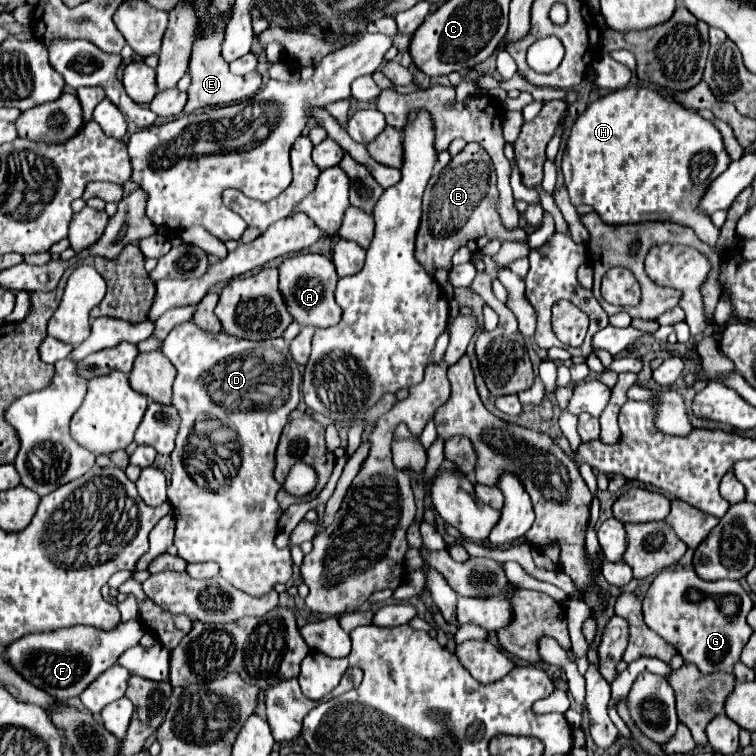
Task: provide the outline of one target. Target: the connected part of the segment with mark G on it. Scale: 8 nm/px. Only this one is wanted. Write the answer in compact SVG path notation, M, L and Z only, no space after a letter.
M685 568L661 570L643 598L645 624L675 646L683 660L695 664L703 674L731 672L735 662L739 662L741 650L753 634L745 620L751 608L753 602L739 582L707 582L695 570Z

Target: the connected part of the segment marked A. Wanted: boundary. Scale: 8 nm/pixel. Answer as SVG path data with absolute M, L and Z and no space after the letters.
M297 254L283 260L283 264L279 266L279 290L283 294L289 314L301 326L329 328L341 320L341 308L333 296L337 280L339 276L333 262L321 254Z

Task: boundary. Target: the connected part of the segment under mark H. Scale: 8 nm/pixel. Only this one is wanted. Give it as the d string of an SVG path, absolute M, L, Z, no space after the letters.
M629 86L595 100L575 120L563 154L561 170L565 176L571 204L593 206L595 212L601 216L601 220L607 224L673 220L677 224L685 224L693 228L705 244L715 244L719 238L719 228L715 228L709 222L709 218L697 212L697 200L701 200L705 188L709 188L709 184L727 166L729 166L729 156L723 148L721 134L709 120L675 102L665 100L655 90Z

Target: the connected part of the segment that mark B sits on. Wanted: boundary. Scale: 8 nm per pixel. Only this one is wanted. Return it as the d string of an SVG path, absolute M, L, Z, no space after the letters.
M475 142L467 144L445 168L423 204L423 218L417 232L417 260L433 274L435 268L451 268L451 256L461 246L475 246L475 252L485 246L491 238L527 242L523 228L509 230L503 226L497 214L497 180L495 168L489 154Z

